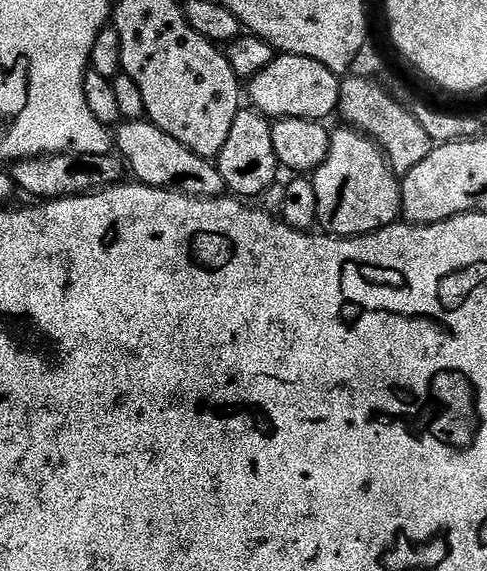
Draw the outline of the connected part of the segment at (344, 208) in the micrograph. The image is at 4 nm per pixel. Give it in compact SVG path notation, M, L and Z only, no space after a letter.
M339 126L339 129L331 132L329 154L322 166L313 173L313 179L319 215L317 224L324 233L340 238L367 236L380 228L388 228L400 219L403 208L400 177L391 169L391 161L383 155L382 148L371 137L356 132L350 126Z

